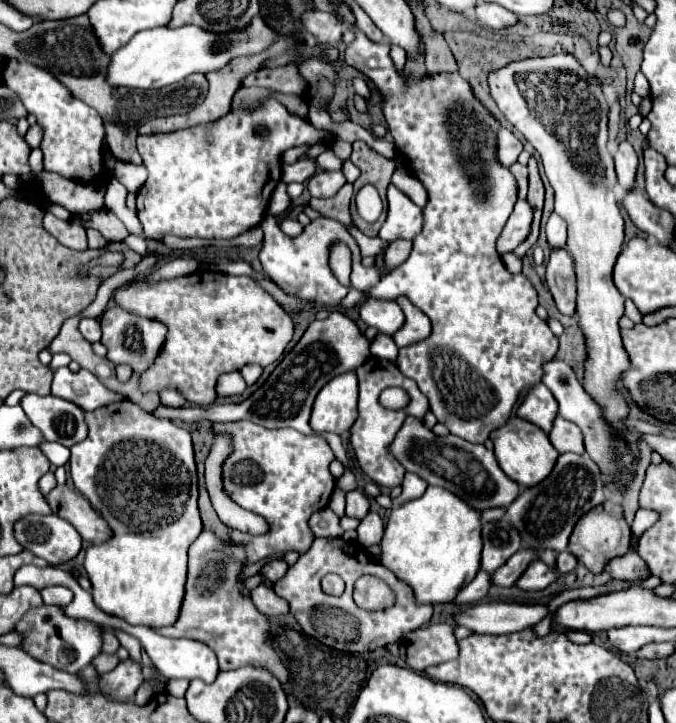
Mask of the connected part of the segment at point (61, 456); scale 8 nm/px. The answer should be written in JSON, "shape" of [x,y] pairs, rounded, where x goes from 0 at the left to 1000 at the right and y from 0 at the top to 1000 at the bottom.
{"shape":[[[67,610],[61,615],[61,624],[70,629],[70,635],[78,640],[78,643],[96,643],[102,638],[102,621],[96,615],[87,615],[87,613],[72,613]]]}

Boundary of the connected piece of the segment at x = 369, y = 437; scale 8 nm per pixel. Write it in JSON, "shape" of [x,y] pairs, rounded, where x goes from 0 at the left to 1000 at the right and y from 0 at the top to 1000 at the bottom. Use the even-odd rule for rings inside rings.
{"shape":[[[549,494],[546,499],[540,499],[531,510],[528,510],[528,524],[531,524],[531,577],[519,591],[519,615],[525,621],[528,638],[537,649],[537,654],[555,665],[564,674],[587,674],[596,665],[599,649],[590,643],[590,638],[584,638],[584,632],[578,632],[572,615],[578,613],[578,604],[584,604],[584,599],[590,596],[590,588],[596,588],[599,574],[593,568],[581,568],[581,566],[570,566],[561,557],[561,546],[567,538],[572,535],[593,535],[602,541],[605,552],[608,552],[608,571],[611,577],[626,580],[629,568],[635,566],[632,549],[620,541],[620,535],[614,533],[614,527],[608,527],[605,521],[599,521],[584,502],[578,499],[567,499],[567,497],[555,497]]]}

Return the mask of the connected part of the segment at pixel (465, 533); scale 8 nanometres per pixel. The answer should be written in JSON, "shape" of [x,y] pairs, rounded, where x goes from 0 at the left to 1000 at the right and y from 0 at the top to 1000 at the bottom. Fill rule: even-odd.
{"shape":[[[632,674],[632,679],[620,690],[608,690],[593,701],[581,704],[570,729],[570,740],[564,748],[564,779],[572,781],[590,801],[602,804],[620,834],[658,834],[670,831],[685,809],[697,806],[712,781],[712,707],[706,710],[697,698],[691,698],[682,687],[661,676]]]}

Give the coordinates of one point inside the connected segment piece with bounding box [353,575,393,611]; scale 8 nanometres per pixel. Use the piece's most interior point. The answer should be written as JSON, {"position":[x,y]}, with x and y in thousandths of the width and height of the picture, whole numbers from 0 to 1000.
{"position":[543,812]}

